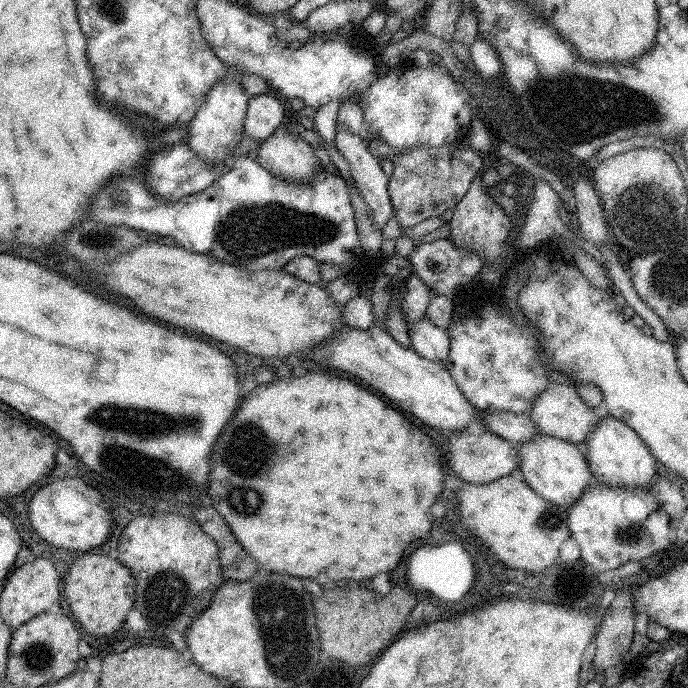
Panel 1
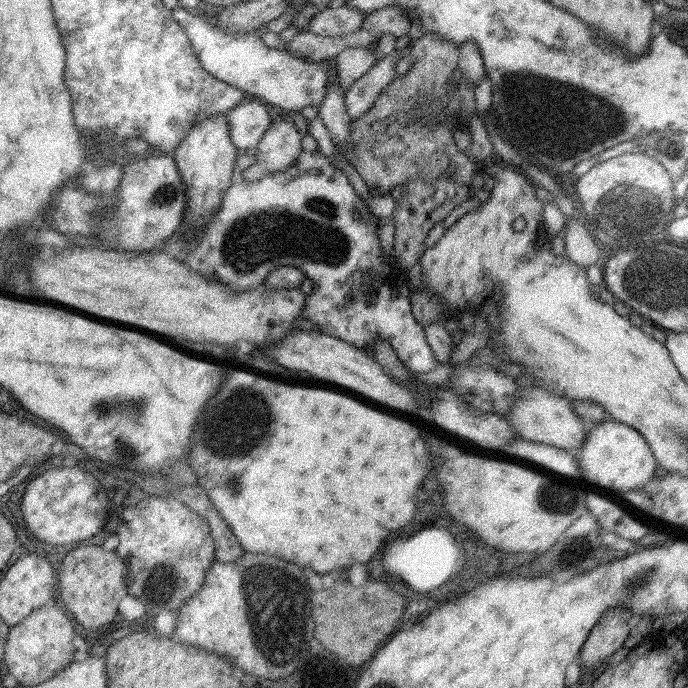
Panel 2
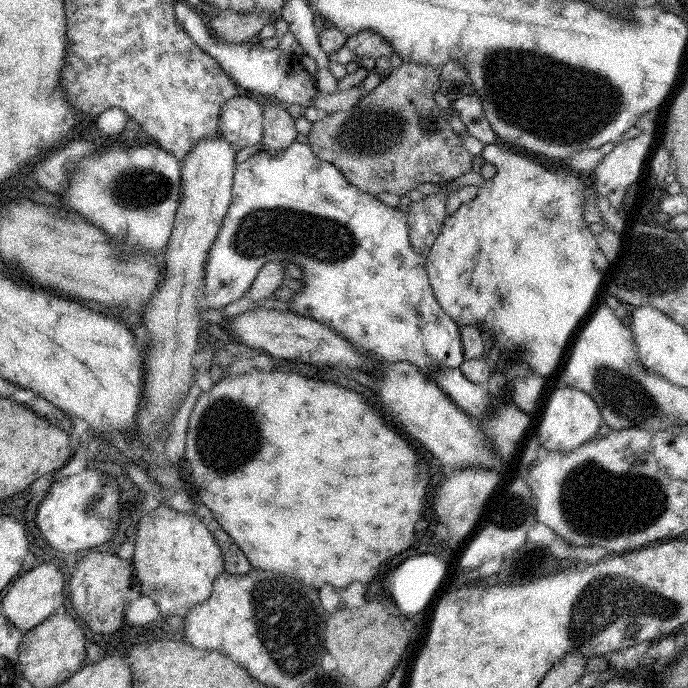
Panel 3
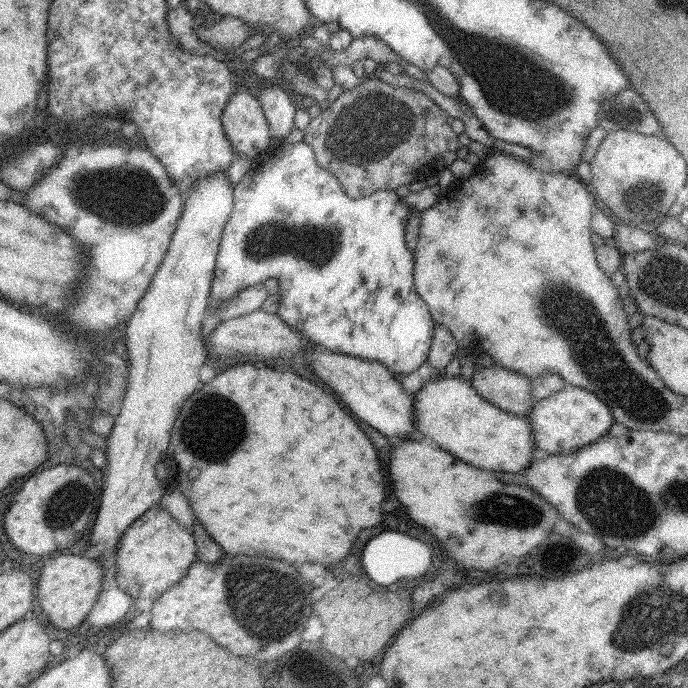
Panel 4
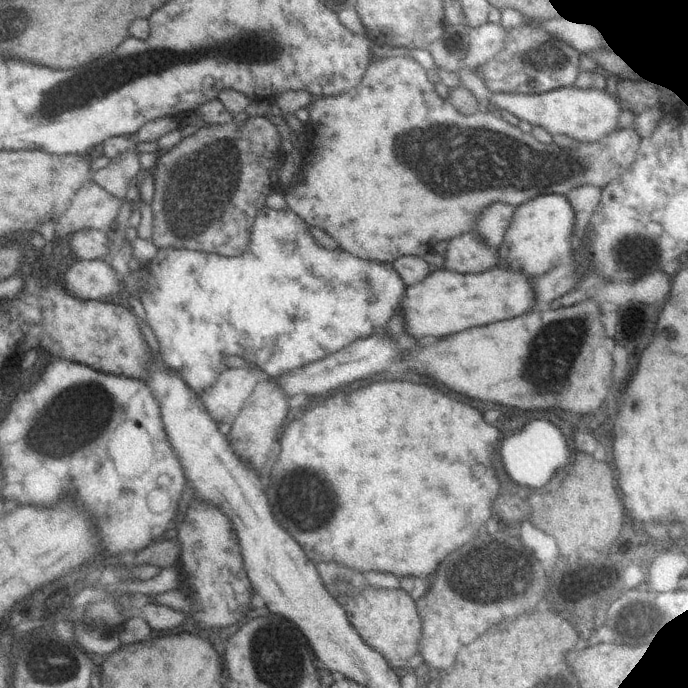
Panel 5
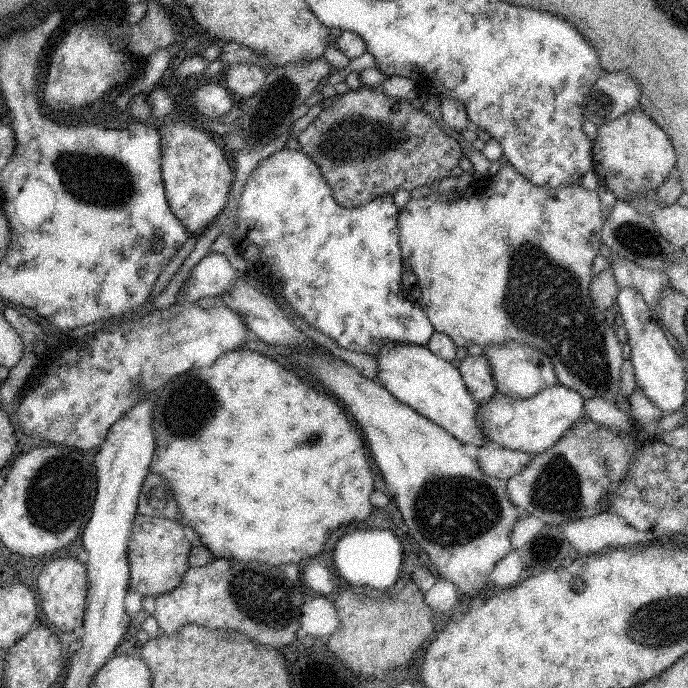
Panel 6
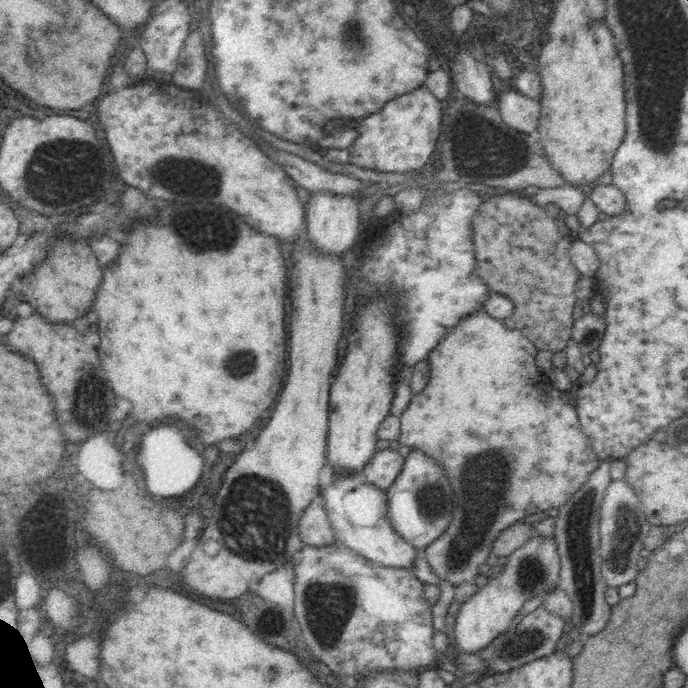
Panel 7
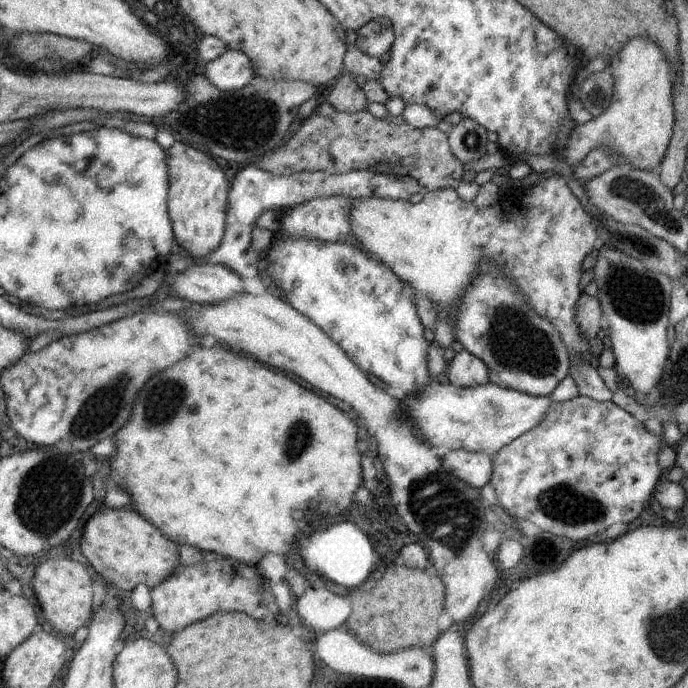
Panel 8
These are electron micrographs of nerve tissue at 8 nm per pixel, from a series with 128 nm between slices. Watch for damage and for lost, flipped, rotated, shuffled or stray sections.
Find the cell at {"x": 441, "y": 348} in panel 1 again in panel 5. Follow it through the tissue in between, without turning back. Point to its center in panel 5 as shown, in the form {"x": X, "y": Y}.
{"x": 285, "y": 300}

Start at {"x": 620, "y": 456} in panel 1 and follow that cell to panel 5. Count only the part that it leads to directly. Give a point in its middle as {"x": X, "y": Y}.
{"x": 538, "y": 240}

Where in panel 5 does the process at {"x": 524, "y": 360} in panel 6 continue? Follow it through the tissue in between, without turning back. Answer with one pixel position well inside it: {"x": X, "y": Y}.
{"x": 493, "y": 223}

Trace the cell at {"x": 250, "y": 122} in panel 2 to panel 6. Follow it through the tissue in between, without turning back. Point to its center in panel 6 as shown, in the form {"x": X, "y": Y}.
{"x": 212, "y": 101}

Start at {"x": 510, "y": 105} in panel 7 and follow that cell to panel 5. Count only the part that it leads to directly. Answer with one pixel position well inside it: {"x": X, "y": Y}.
{"x": 85, "y": 245}

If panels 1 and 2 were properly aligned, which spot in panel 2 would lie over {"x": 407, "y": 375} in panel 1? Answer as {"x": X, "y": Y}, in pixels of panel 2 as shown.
{"x": 400, "y": 390}

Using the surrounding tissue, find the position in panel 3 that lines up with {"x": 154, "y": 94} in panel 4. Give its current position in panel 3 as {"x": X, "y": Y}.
{"x": 151, "y": 89}

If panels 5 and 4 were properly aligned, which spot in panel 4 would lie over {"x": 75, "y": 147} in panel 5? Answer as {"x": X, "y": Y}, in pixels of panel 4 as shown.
{"x": 321, "y": 14}

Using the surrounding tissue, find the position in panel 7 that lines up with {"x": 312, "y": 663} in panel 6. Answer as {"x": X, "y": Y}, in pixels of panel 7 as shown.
{"x": 55, "y": 482}

